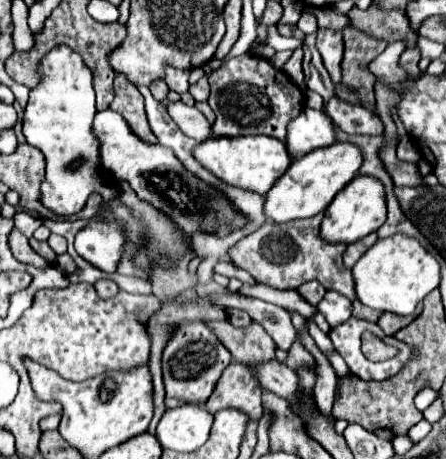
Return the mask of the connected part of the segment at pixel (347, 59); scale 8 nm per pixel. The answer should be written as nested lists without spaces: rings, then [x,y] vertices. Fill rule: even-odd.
[[[347,27],[343,29],[343,41],[345,41],[345,57],[343,57],[343,83],[347,87],[353,87],[355,95],[359,97],[361,105],[373,111],[375,105],[375,93],[373,75],[365,71],[365,63],[371,63],[385,47],[385,41],[369,39],[361,31]]]

